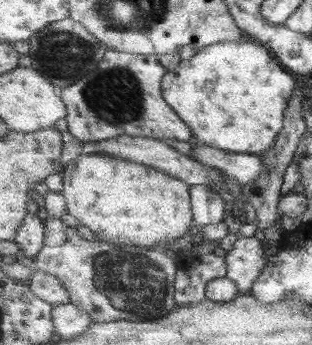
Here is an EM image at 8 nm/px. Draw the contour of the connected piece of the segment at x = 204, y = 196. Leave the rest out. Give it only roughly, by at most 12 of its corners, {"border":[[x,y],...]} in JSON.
{"border":[[191,186],[196,223],[220,224],[228,215],[224,196]]}

